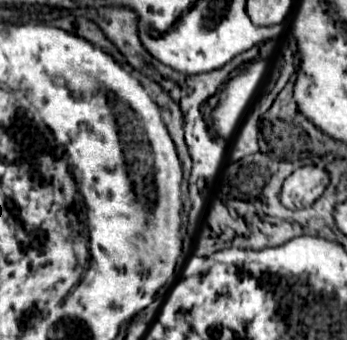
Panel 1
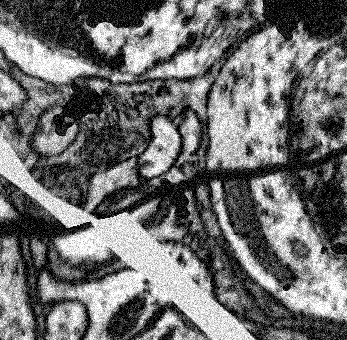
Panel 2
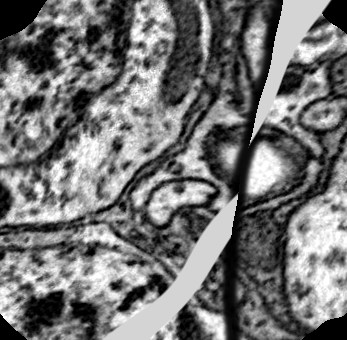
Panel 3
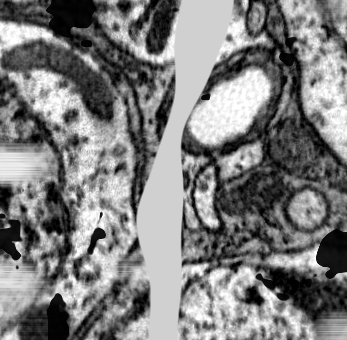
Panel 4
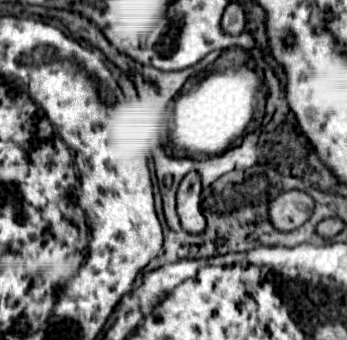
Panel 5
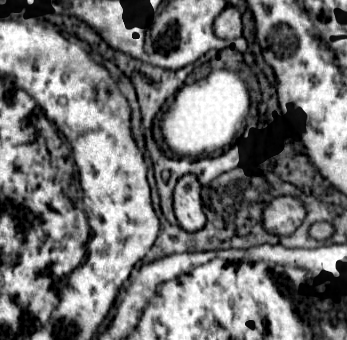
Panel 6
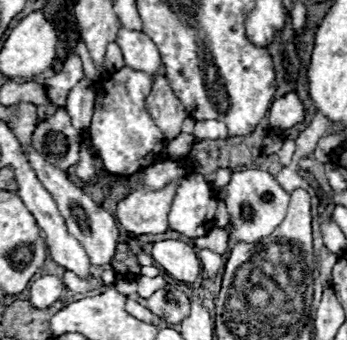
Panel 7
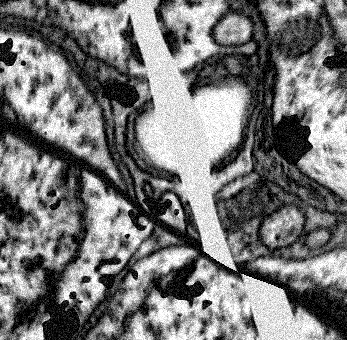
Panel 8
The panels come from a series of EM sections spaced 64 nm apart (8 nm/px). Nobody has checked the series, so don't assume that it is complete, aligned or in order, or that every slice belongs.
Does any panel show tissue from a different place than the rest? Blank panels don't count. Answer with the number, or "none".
7

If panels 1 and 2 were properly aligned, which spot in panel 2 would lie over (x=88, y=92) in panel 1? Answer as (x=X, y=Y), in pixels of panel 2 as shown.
(x=269, y=238)

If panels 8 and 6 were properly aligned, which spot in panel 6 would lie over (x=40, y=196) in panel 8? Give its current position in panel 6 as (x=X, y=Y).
(x=47, y=201)

